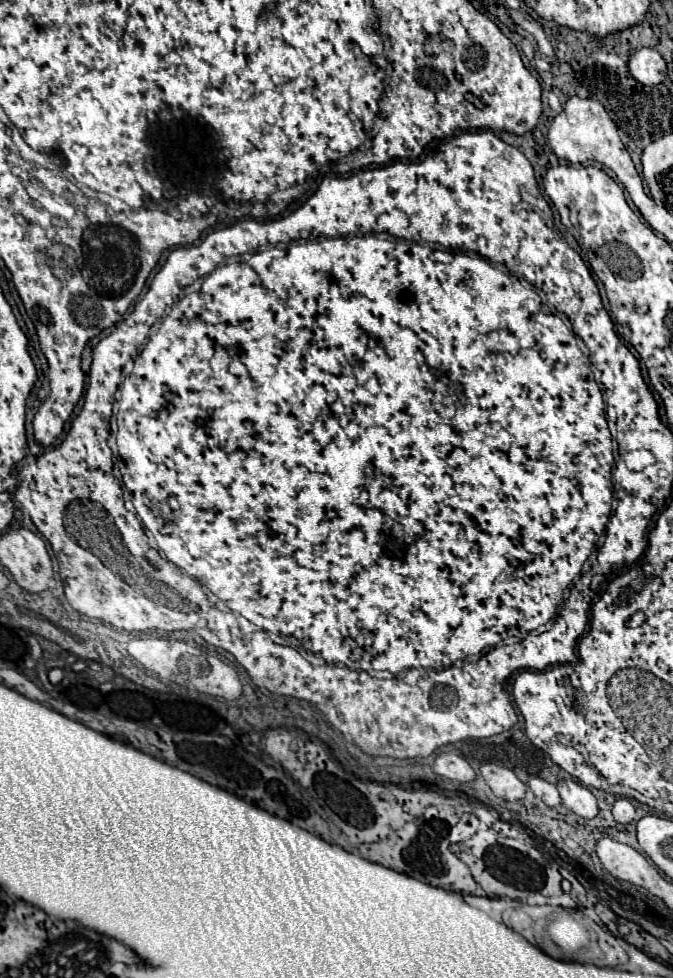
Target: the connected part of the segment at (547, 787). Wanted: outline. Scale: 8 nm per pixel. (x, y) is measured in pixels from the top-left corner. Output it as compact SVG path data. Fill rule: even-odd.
M530 776L528 786L532 788L534 796L540 798L540 800L544 800L548 806L556 806L556 804L562 802L562 800L560 800L560 794L558 794L558 788L556 788L554 784L538 778L538 776Z

